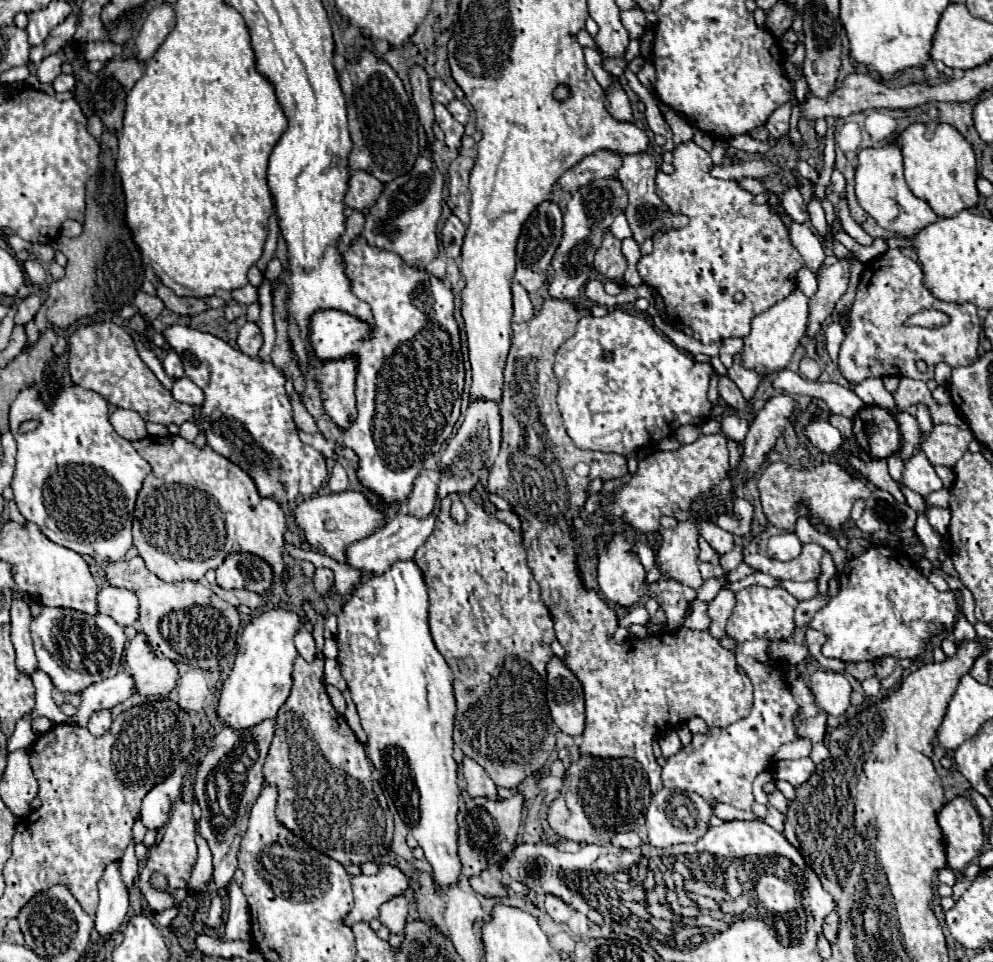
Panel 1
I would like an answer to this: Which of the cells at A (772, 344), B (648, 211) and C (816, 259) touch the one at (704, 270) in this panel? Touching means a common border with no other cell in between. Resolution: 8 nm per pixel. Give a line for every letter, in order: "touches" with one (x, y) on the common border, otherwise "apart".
A: touches (766, 310)
B: touches (670, 209)
C: touches (796, 248)

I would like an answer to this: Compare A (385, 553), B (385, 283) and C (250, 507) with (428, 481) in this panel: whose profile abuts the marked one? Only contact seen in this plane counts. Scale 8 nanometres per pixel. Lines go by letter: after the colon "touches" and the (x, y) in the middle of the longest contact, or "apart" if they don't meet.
A: touches (418, 516)
B: touches (413, 483)
C: apart

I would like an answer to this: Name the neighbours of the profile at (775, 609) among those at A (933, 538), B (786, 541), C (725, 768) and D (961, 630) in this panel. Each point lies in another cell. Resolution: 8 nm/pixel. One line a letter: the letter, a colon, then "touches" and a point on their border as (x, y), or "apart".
A: apart
B: apart
C: touches (754, 639)
D: apart

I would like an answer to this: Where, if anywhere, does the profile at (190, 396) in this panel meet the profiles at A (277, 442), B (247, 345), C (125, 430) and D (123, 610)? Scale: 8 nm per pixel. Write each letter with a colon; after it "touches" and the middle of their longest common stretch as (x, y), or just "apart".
A: touches (199, 388)
B: apart
C: apart
D: apart

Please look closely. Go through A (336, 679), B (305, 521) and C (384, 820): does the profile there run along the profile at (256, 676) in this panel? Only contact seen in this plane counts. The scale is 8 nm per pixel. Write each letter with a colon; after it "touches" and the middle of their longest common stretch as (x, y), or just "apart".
A: apart
B: apart
C: touches (290, 688)

